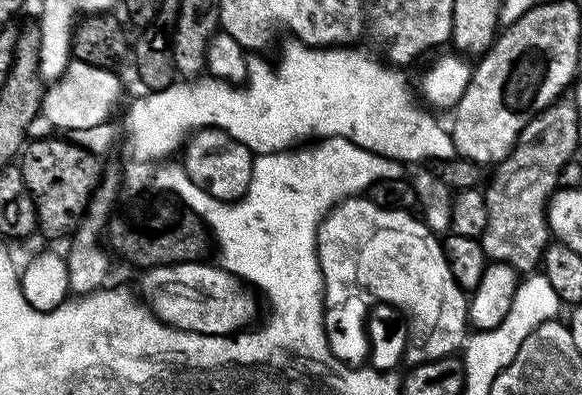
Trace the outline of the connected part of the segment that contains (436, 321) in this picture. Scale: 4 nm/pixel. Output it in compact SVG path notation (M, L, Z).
M347 198L337 206L330 209L326 213L325 219L318 227L318 251L322 253L322 260L325 263L325 282L329 285L329 295L331 298L340 298L346 292L346 285L350 278L356 278L361 281L368 290L383 296L384 300L391 304L394 308L398 308L406 314L406 322L408 325L408 343L404 349L404 360L407 365L427 364L429 360L442 360L446 356L454 356L455 353L463 347L464 341L468 336L468 296L467 293L456 282L456 278L452 278L452 270L448 270L448 262L446 255L442 249L442 240L434 237L430 233L430 228L426 224L421 224L416 217L410 216L409 211L395 210L392 208L381 208L379 204L374 204L369 198Z

